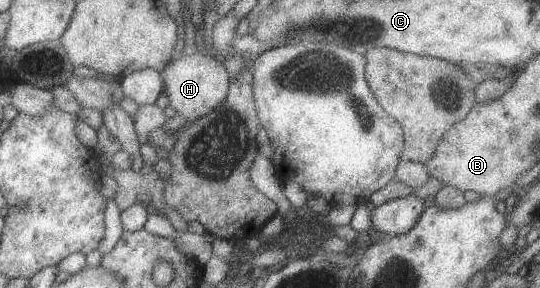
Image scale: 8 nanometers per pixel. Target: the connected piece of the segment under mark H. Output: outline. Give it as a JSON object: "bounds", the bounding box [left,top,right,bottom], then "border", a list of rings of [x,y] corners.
{"bounds":[162,51,231,122],"border":[[[180,51],[176,59],[162,72],[166,84],[165,92],[168,94],[171,106],[190,122],[203,118],[204,114],[211,113],[216,106],[223,105],[227,101],[228,84],[231,84],[228,72],[218,60],[214,60],[214,57],[207,53],[197,51],[188,55]]]}

